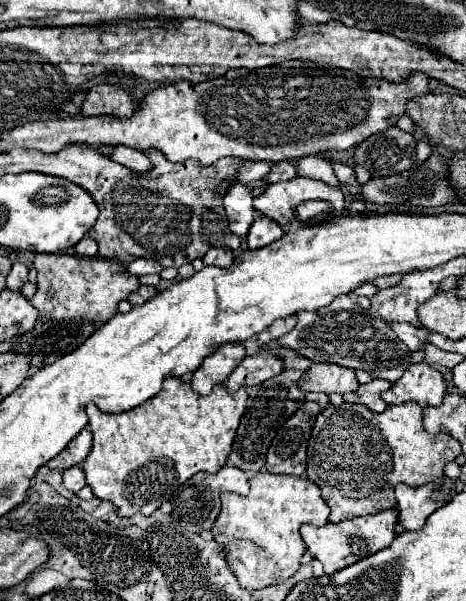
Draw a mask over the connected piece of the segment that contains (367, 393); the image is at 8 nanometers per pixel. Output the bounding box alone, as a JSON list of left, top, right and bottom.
[343,379,391,413]

